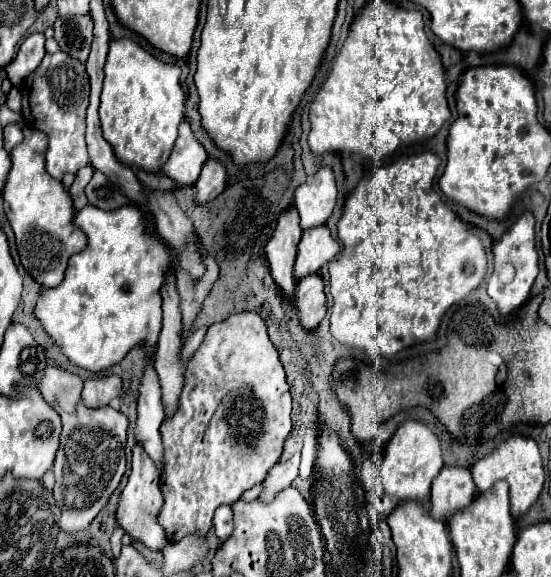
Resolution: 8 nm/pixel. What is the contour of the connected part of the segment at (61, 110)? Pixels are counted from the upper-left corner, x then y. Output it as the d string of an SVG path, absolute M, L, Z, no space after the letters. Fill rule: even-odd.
M57 51L53 55L45 55L41 65L21 83L21 95L23 95L23 117L29 125L41 129L49 137L47 147L47 173L55 179L61 179L63 173L77 173L81 167L89 163L89 153L85 145L85 111L89 105L89 75L85 73L85 65L73 57L69 57L63 51Z

